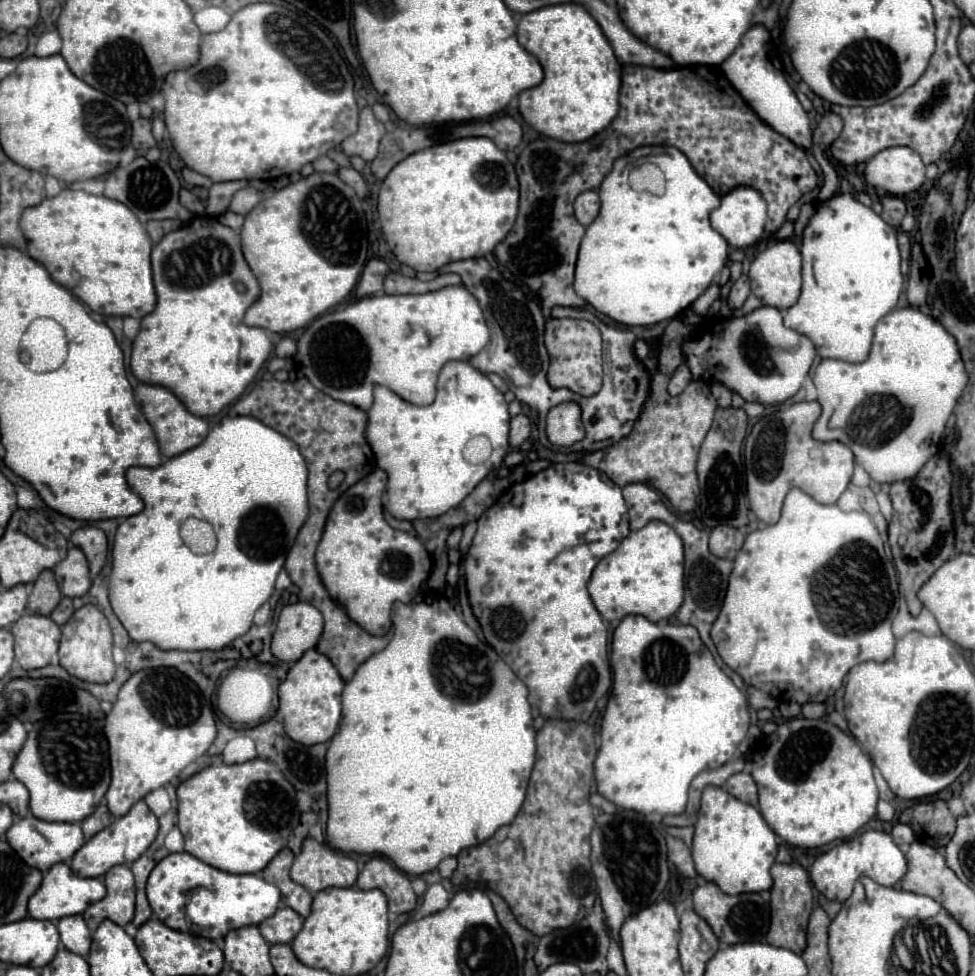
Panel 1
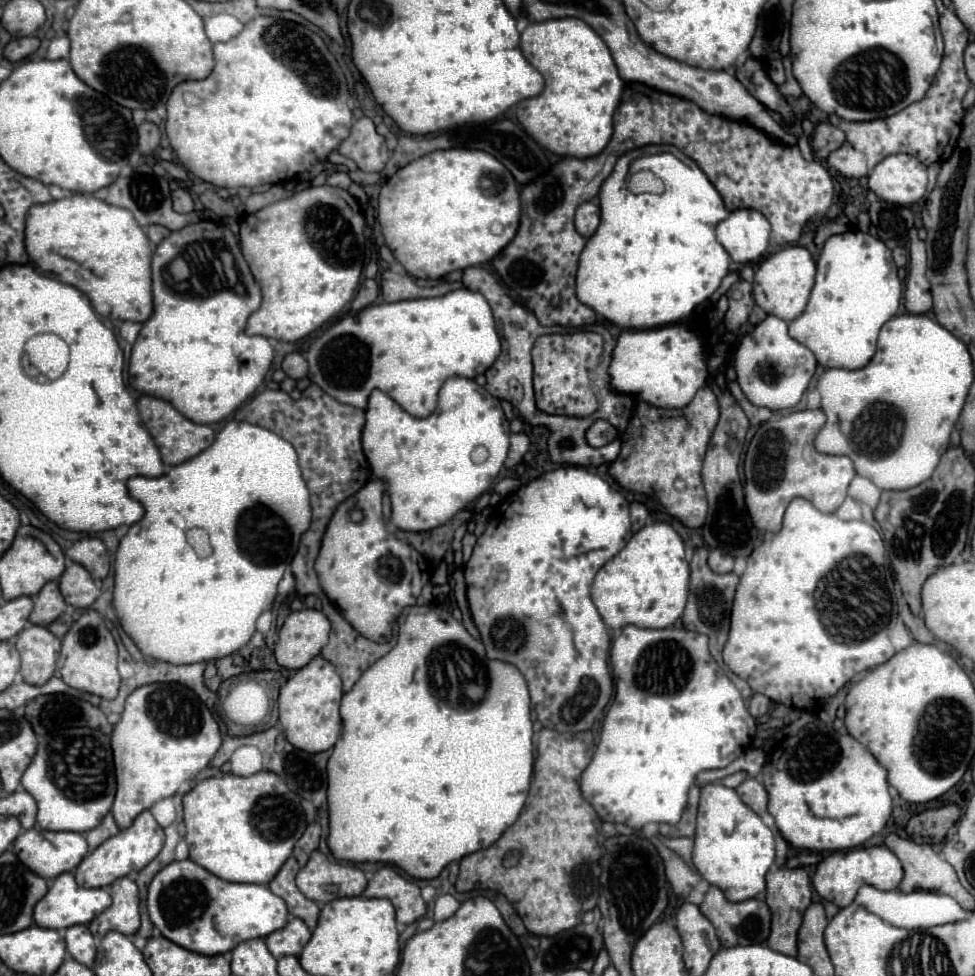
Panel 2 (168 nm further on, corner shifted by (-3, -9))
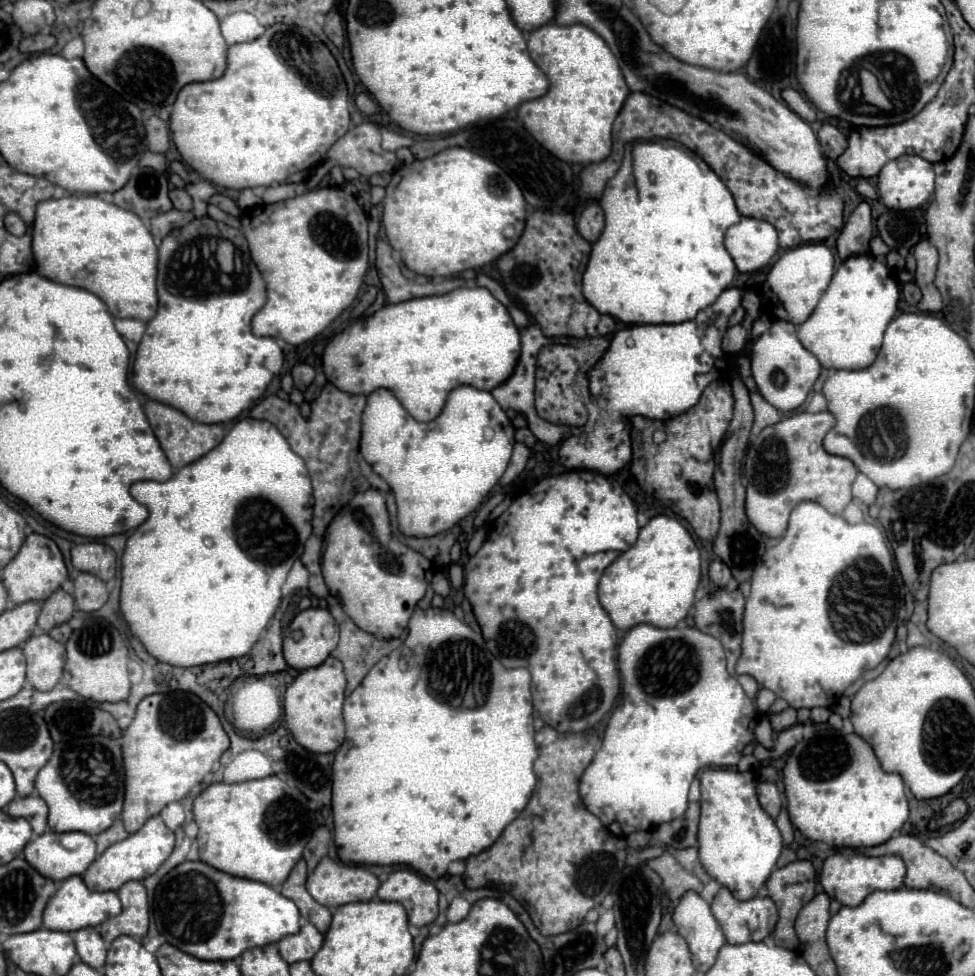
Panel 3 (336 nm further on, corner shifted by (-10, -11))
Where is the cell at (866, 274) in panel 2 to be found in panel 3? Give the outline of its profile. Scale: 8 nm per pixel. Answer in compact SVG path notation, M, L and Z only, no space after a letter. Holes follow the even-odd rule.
M868 254L844 260L830 286L822 294L812 316L798 326L798 340L810 350L822 368L860 370L868 368L880 350L884 328L896 314L900 288L884 262Z

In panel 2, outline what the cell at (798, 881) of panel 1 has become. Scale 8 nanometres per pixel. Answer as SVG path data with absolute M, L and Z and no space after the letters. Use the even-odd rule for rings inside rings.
M773 867L767 874L767 906L771 908L773 914L773 924L771 924L771 934L769 934L769 948L777 950L785 956L797 956L797 932L803 922L803 914L811 904L811 880L809 874L802 868Z

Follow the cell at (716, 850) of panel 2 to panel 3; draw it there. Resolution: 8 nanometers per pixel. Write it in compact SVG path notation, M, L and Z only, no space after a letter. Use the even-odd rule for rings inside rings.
M708 768L700 774L700 826L698 826L698 856L704 870L726 886L738 900L750 900L756 896L758 888L764 886L770 876L776 860L784 848L782 836L774 824L774 820L762 810L756 794L756 774L752 770L738 772L730 768Z

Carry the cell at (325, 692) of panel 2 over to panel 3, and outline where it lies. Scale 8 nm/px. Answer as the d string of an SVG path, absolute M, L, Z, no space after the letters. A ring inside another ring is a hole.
M328 658L316 668L300 672L284 696L284 720L294 740L310 752L336 752L345 740L342 704L345 700L346 676L338 658Z

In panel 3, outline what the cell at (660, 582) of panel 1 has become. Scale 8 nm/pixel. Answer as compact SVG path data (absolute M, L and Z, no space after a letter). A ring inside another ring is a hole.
M660 514L640 528L636 544L604 570L598 598L617 629L628 630L636 624L674 628L694 604L700 578L701 554L690 532L678 518Z

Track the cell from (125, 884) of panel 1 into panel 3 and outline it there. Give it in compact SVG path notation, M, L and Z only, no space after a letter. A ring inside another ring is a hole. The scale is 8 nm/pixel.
M126 882L118 896L122 900L122 914L114 916L112 920L106 920L98 926L100 936L110 944L118 936L126 934L132 938L142 938L148 932L148 900L146 900L146 888L142 882Z

